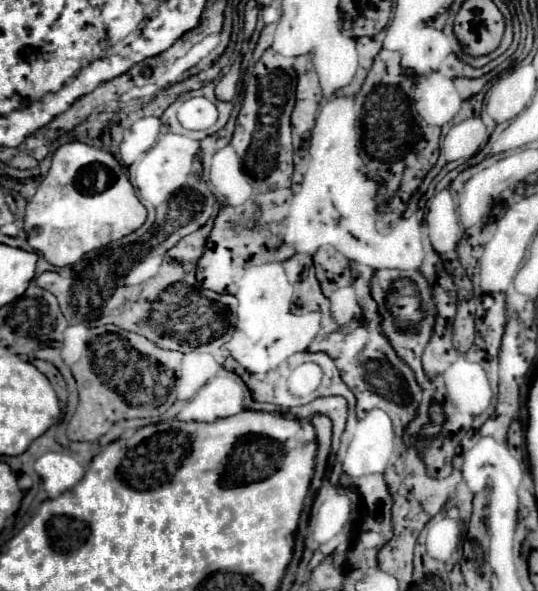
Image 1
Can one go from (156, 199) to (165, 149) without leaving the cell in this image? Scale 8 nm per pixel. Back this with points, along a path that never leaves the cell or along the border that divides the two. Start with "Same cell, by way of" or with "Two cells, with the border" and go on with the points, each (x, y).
Same cell, by way of (152, 177)

